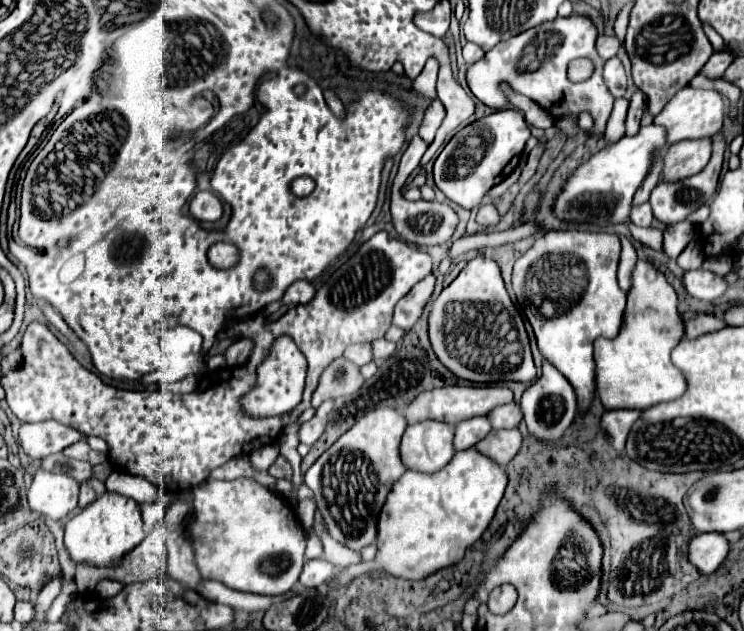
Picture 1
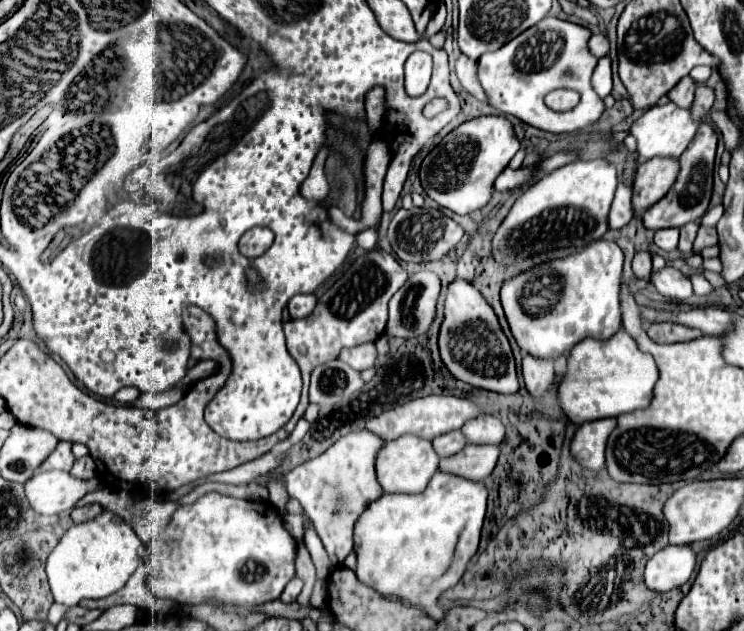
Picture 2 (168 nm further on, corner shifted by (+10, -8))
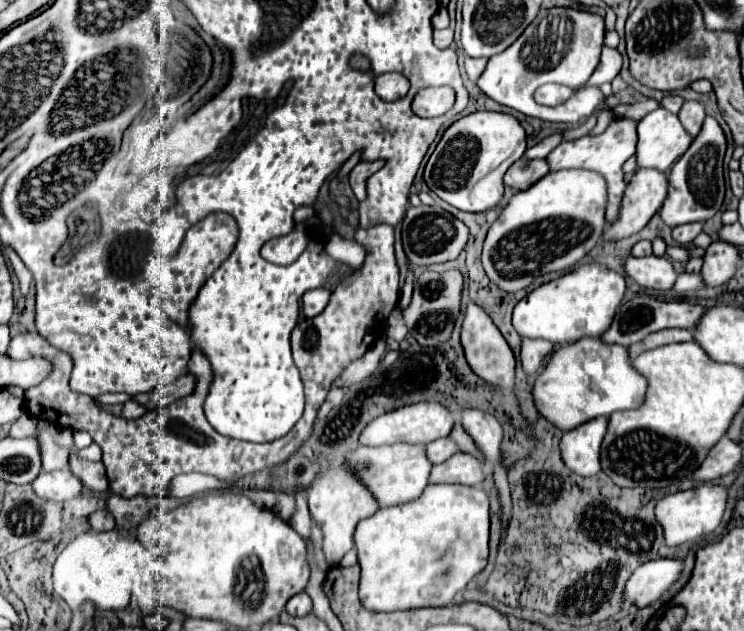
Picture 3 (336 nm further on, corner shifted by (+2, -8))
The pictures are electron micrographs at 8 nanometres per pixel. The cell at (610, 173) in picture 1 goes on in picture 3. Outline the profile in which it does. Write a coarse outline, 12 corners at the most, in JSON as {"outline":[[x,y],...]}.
{"outline":[[547,173],[511,197],[483,245],[505,291],[581,261],[605,231],[607,187]]}

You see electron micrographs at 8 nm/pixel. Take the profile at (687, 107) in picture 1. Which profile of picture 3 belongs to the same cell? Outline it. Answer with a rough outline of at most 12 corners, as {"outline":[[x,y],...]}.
{"outline":[[663,107],[639,121],[637,165],[667,171],[691,135]]}

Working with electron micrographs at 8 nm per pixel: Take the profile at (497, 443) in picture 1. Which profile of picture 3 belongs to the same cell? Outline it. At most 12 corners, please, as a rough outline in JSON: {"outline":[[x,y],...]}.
{"outline":[[459,451],[433,467],[429,483],[479,487],[483,457]]}

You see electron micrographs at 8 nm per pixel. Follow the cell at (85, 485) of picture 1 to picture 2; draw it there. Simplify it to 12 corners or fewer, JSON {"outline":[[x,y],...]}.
{"outline":[[99,505],[75,507],[71,517],[85,523],[101,515]]}

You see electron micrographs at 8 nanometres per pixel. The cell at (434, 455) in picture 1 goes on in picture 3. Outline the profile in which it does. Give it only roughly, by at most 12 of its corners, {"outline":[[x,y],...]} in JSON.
{"outline":[[361,445],[347,457],[379,507],[429,485],[425,445]]}

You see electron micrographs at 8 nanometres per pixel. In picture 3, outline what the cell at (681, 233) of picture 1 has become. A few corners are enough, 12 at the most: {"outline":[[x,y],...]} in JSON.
{"outline":[[703,223],[679,225],[671,231],[675,245],[689,245]]}

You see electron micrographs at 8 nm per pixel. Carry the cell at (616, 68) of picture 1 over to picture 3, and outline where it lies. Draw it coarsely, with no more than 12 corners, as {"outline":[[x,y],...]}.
{"outline":[[605,47],[587,87],[611,83],[621,71],[621,53]]}

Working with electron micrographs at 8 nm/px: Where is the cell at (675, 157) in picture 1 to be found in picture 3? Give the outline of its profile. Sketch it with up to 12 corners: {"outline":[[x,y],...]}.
{"outline":[[637,169],[627,185],[621,217],[603,239],[639,233],[661,209],[669,179]]}

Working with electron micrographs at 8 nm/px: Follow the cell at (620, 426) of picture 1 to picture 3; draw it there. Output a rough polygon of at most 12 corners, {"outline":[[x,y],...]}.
{"outline":[[597,417],[561,439],[565,465],[589,477],[601,471],[609,419]]}

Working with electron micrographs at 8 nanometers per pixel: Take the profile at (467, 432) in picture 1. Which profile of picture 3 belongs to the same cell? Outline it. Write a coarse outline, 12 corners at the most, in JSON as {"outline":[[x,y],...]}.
{"outline":[[441,437],[427,445],[433,465],[447,461],[457,451],[451,437]]}

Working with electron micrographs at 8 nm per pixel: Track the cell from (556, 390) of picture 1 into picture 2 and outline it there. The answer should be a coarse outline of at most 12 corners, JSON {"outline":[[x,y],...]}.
{"outline":[[523,357],[523,381],[539,399],[551,387],[551,359]]}

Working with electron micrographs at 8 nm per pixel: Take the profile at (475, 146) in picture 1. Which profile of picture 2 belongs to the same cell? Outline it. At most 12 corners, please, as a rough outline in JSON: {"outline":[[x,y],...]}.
{"outline":[[503,115],[469,119],[423,159],[421,187],[469,215],[519,139]]}

